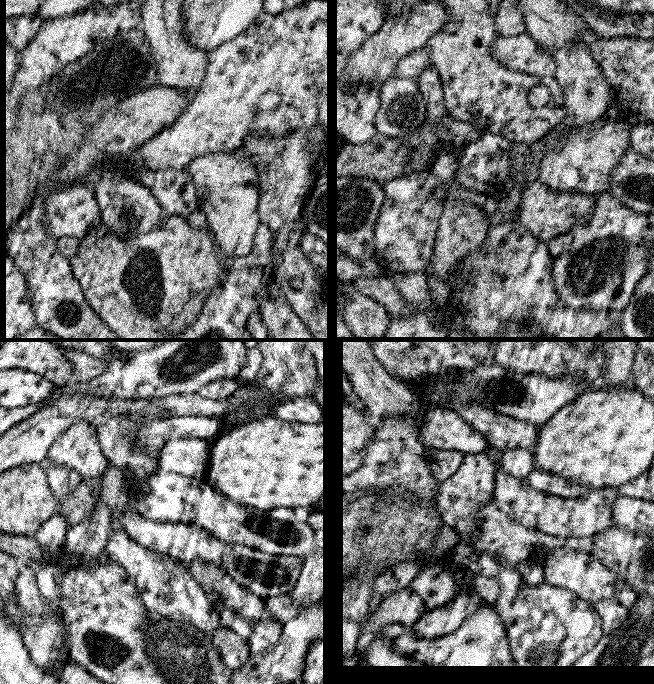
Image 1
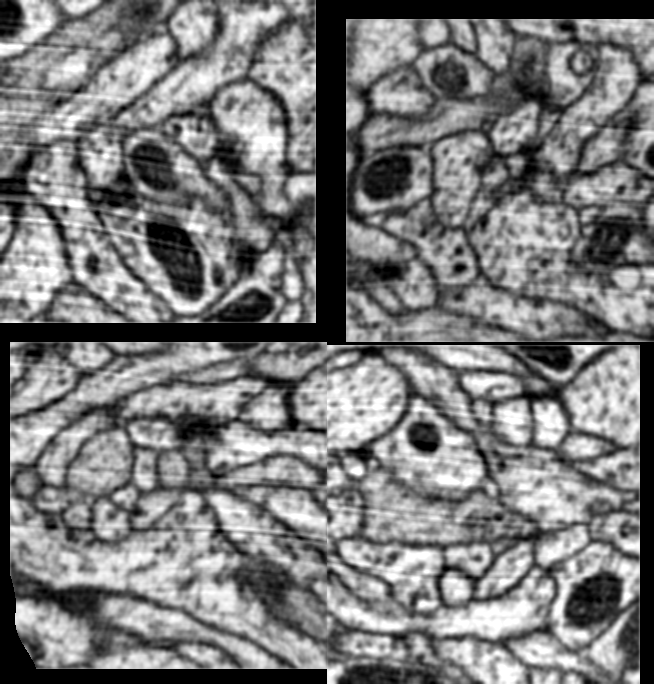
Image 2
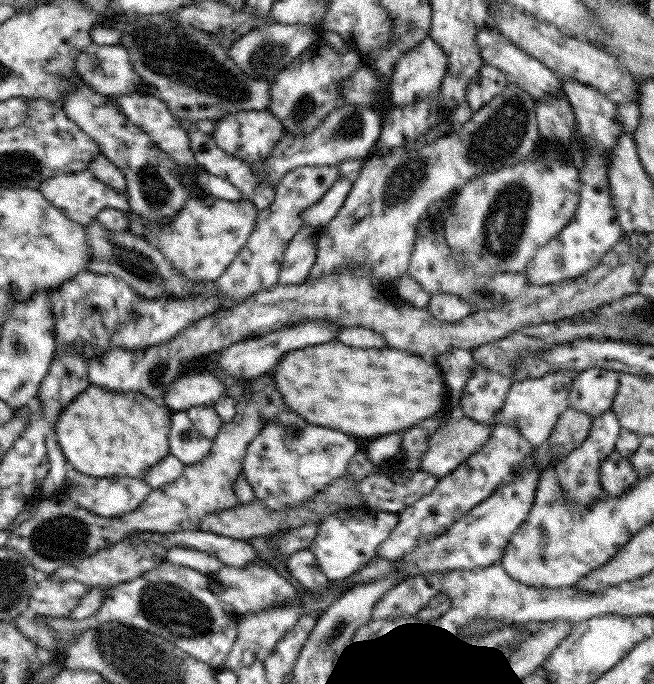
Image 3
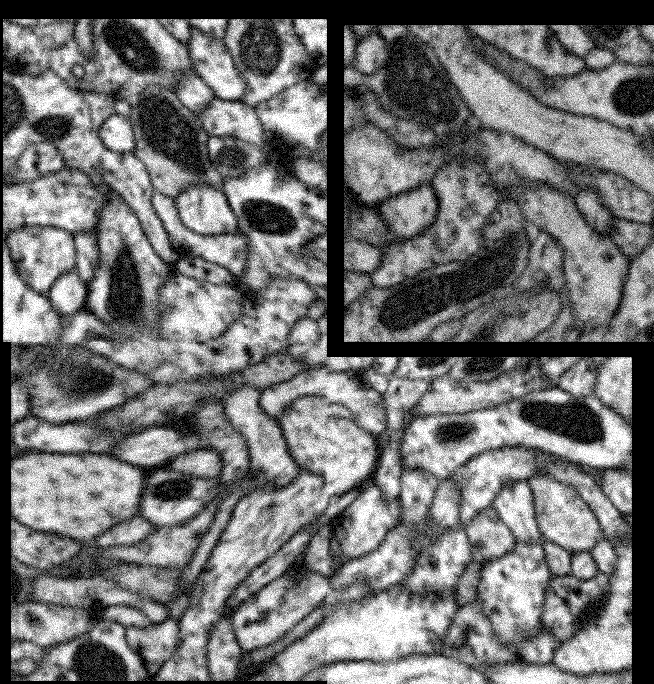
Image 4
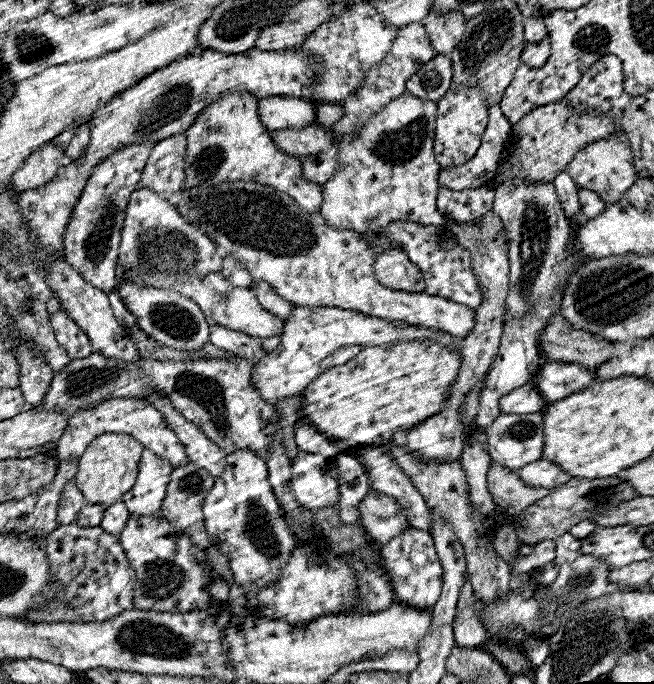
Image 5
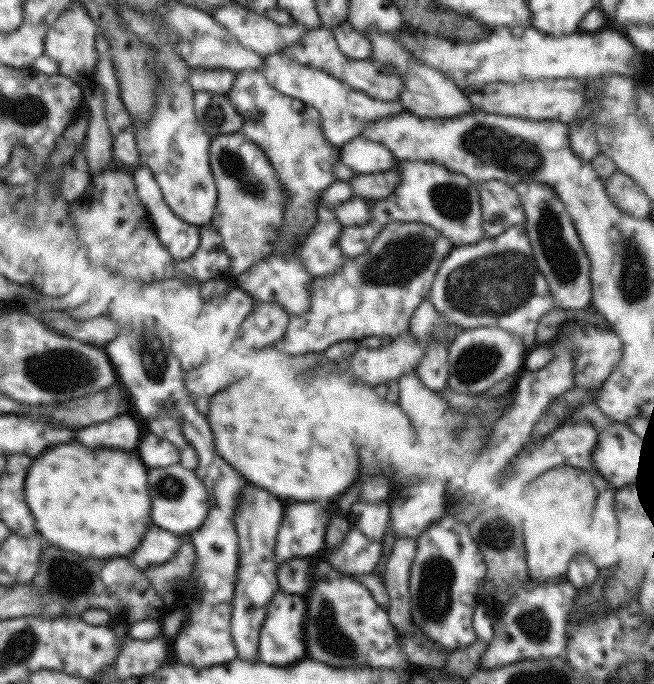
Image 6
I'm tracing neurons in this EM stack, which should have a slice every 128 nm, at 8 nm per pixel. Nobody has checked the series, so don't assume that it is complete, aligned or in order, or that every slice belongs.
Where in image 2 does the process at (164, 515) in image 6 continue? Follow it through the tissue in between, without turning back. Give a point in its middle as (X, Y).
(552, 424)

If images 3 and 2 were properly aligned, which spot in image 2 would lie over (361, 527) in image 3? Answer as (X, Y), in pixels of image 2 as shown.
(394, 555)

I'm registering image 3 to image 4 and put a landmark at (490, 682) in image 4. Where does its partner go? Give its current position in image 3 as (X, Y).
(551, 587)

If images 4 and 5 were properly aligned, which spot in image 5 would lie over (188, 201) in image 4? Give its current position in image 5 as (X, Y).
(464, 129)

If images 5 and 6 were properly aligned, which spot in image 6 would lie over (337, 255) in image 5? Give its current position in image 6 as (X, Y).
(329, 293)

